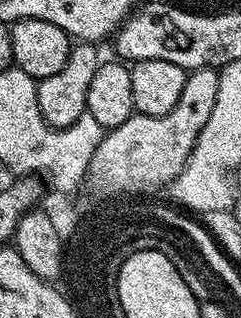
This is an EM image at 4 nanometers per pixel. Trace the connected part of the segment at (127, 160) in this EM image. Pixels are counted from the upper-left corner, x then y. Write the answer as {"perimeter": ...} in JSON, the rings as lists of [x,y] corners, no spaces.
{"perimeter":[[[212,67],[191,71],[186,76],[180,101],[166,115],[130,115],[124,125],[109,128],[90,162],[88,179],[110,195],[142,197],[149,191],[169,188],[190,160],[192,149],[212,117],[216,93],[220,93],[219,72]]]}

